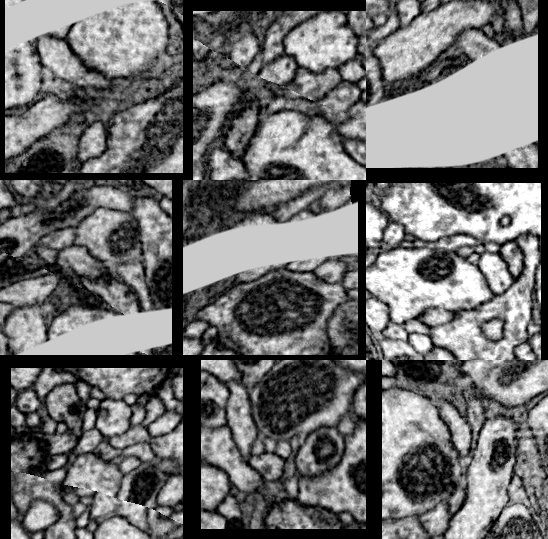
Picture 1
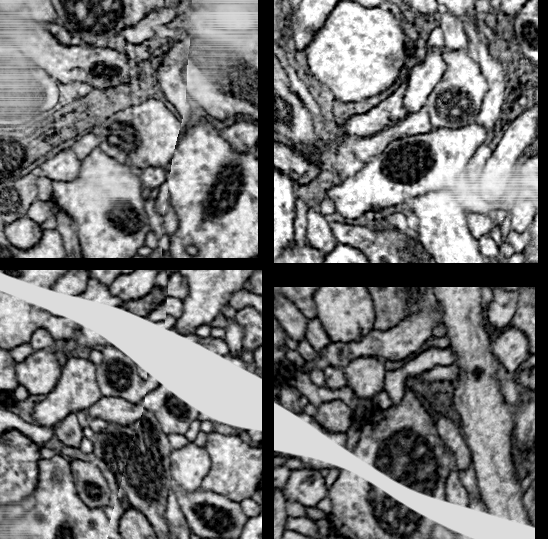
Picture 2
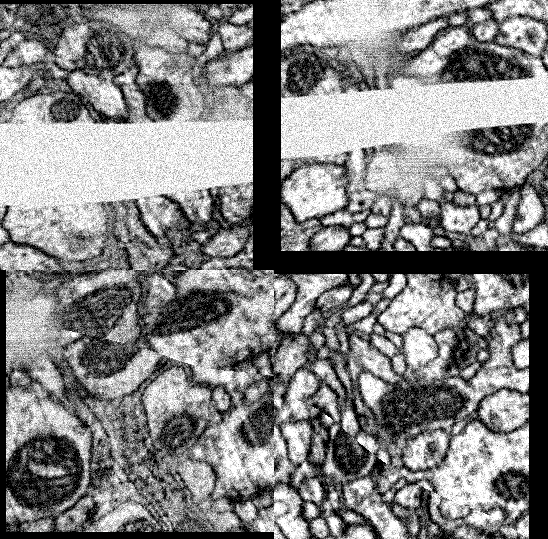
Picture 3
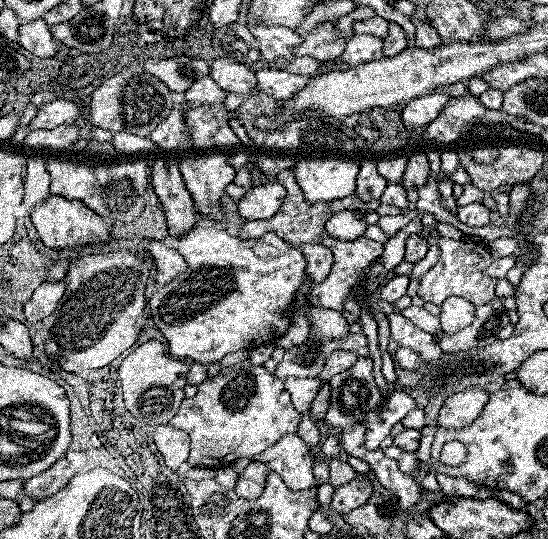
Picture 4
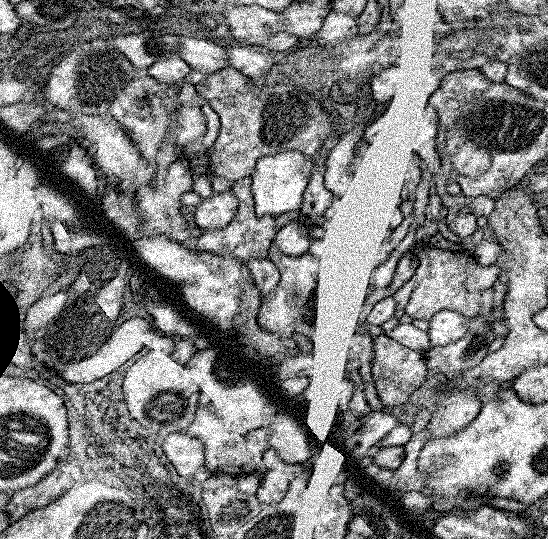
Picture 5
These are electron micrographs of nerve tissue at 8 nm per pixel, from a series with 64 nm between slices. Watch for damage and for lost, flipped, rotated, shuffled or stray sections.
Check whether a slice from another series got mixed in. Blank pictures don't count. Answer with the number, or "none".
none

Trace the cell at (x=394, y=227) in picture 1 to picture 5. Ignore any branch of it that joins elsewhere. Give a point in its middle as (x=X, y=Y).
(x=183, y=353)

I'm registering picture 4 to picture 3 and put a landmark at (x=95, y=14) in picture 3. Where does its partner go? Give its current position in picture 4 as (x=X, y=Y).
(x=135, y=68)

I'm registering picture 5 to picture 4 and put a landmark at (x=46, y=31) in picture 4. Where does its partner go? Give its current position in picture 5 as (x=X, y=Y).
(x=8, y=10)

